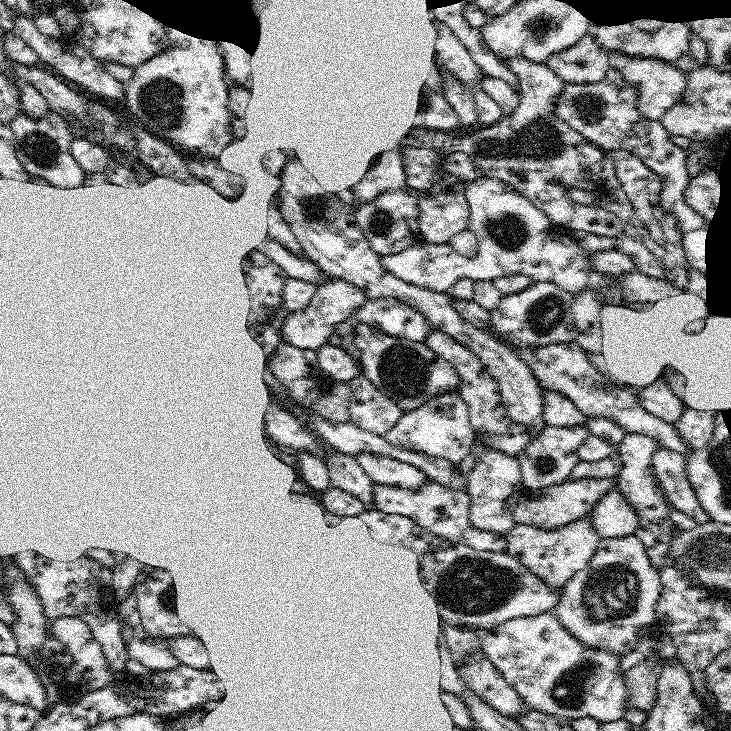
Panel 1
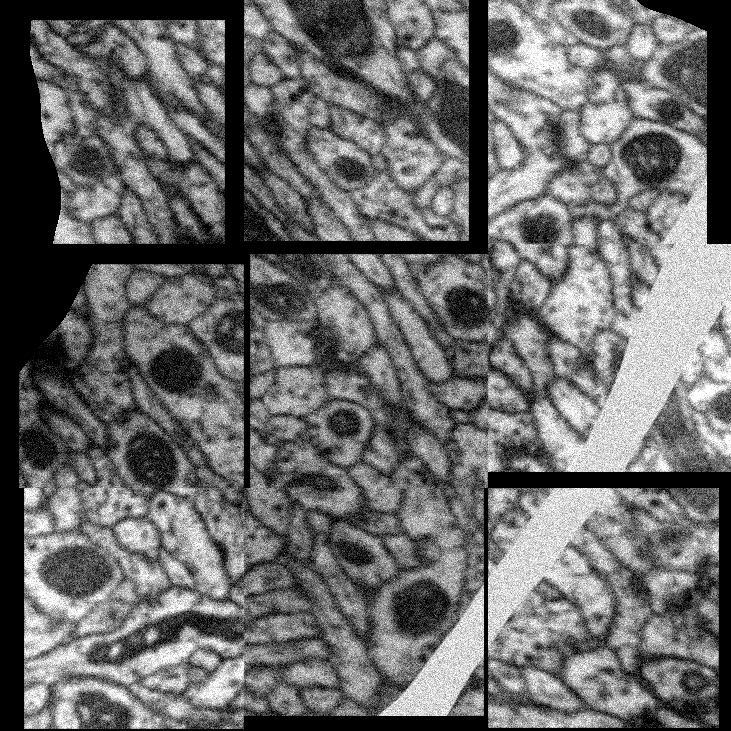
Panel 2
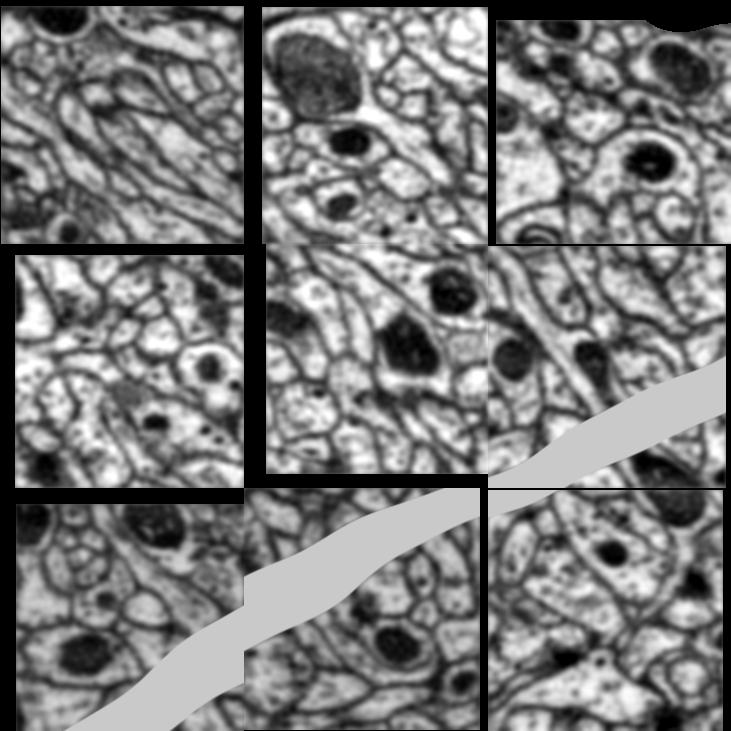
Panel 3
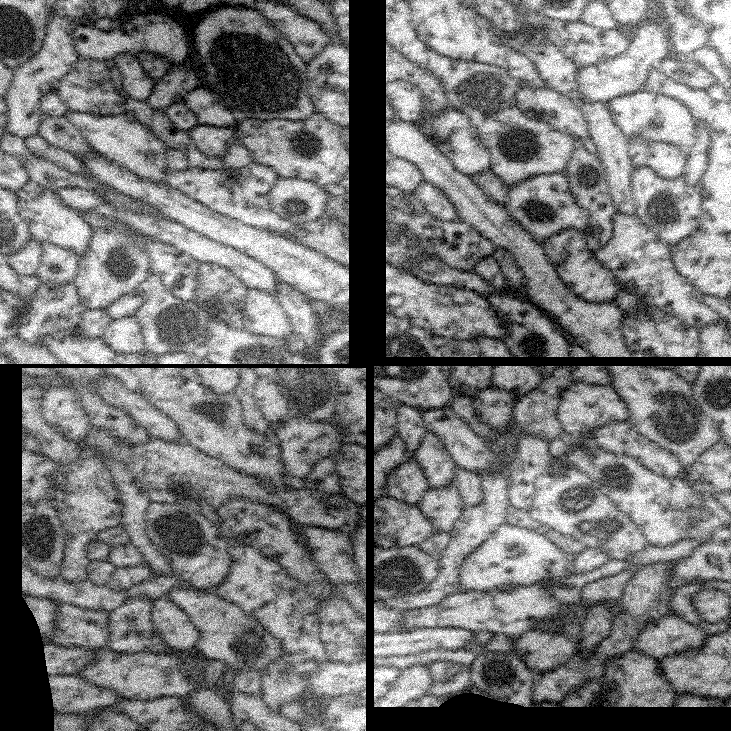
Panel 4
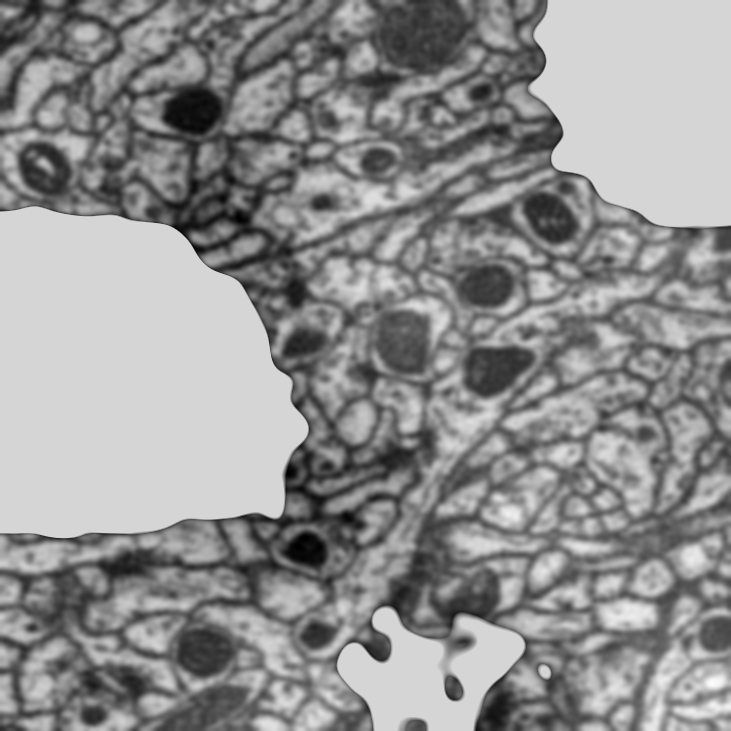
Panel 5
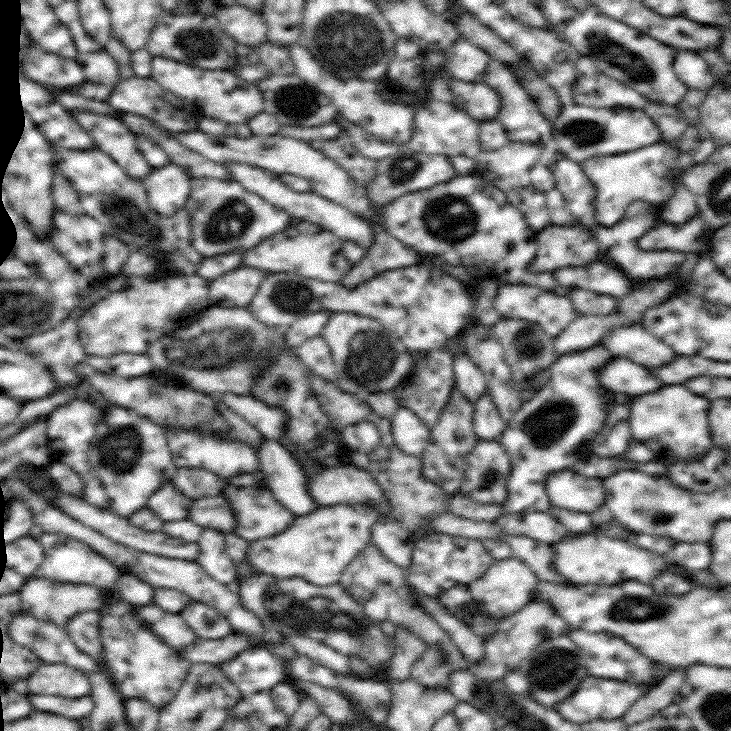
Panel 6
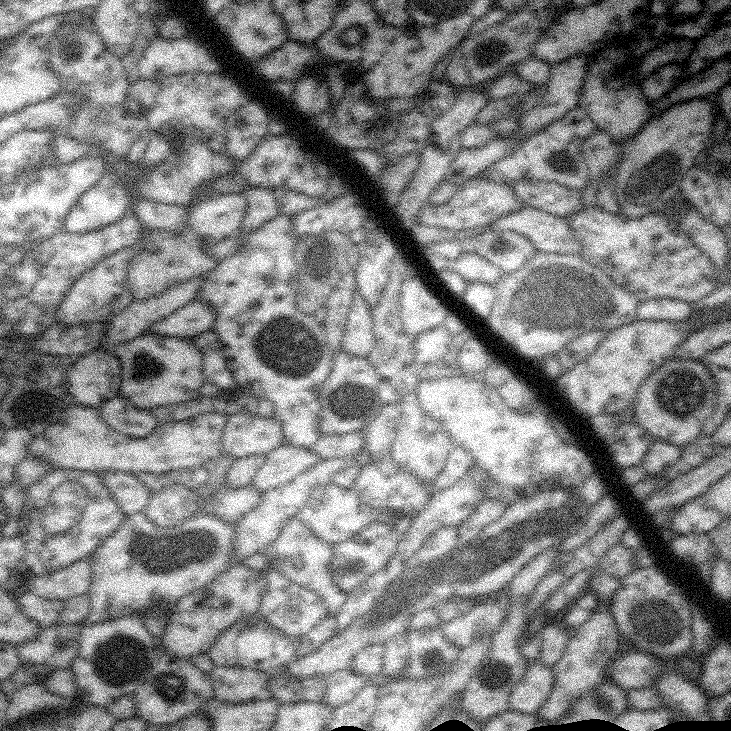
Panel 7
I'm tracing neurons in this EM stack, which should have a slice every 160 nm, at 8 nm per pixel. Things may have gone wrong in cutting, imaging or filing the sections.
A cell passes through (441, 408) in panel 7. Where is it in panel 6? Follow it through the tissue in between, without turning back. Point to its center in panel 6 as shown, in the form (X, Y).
(317, 547)

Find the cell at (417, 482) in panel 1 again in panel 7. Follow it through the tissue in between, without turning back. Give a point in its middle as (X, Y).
(157, 370)

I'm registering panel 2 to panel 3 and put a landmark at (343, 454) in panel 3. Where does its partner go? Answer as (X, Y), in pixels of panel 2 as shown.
(327, 436)

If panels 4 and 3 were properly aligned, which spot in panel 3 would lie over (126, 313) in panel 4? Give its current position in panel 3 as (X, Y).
(171, 305)

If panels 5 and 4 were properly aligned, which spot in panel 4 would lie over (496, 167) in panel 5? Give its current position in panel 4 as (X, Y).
(183, 209)

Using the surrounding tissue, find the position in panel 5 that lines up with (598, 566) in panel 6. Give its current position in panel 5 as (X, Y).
(159, 545)

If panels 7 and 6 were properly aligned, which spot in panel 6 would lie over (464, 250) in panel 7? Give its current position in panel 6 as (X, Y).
(338, 299)

